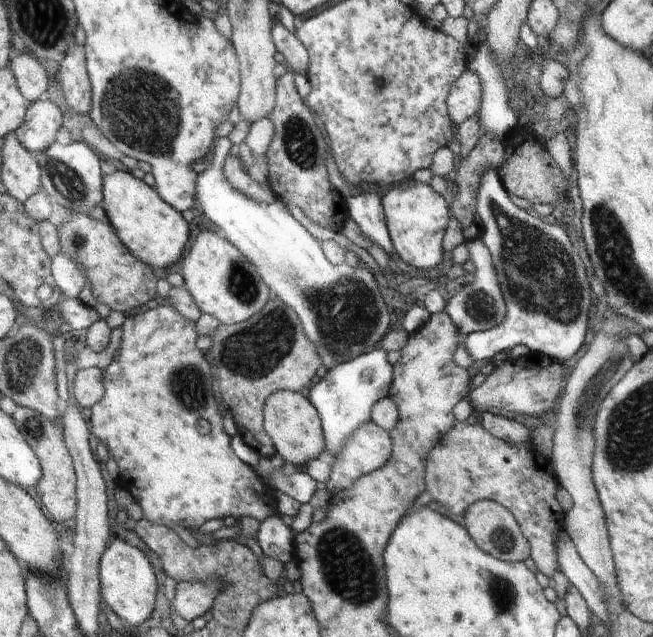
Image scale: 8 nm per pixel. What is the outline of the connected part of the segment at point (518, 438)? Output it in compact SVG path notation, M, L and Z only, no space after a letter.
M484 412L478 416L480 424L487 431L490 431L490 434L505 440L507 443L521 445L526 441L532 440L529 430L514 419L508 419L502 415L489 412Z

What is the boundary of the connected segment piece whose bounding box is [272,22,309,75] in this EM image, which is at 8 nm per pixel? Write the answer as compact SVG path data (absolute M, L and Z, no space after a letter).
M274 22L272 38L276 50L285 58L289 70L298 74L308 74L309 54L307 48L298 40L295 31L286 30L278 22Z

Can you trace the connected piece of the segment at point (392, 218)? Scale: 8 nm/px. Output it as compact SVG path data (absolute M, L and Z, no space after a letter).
M414 178L403 181L397 187L383 190L381 204L393 248L400 258L416 268L432 268L442 260L443 238L450 220L449 207L441 194L429 184L418 182Z

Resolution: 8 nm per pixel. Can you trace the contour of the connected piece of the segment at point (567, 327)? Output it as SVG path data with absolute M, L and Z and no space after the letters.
M496 170L482 175L476 199L481 223L481 241L493 258L494 270L504 295L507 319L496 328L471 332L465 347L472 360L493 362L506 349L524 344L540 356L554 361L572 358L588 334L588 308L592 300L590 282L582 270L582 260L566 231L555 221L544 222L512 203Z

